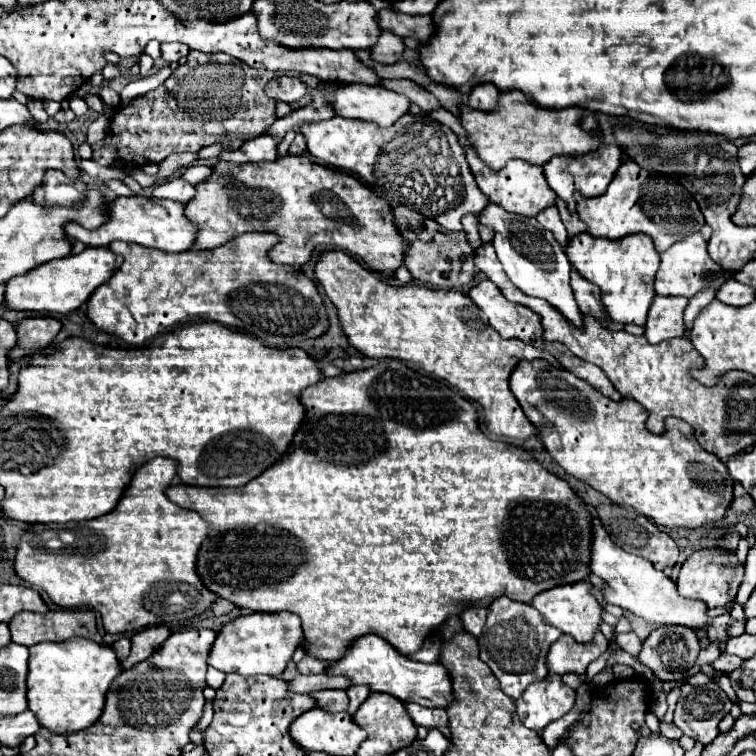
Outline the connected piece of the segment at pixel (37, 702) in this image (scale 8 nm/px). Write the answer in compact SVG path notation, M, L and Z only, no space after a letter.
M89 639L35 643L29 647L29 709L37 715L39 723L53 733L63 735L89 729L103 715L105 695L121 671L121 663L109 645L99 645Z

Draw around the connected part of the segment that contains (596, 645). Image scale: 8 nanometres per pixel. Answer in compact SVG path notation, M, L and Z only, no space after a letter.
M597 631L593 641L589 641L589 643L577 643L573 637L561 635L561 639L557 639L557 643L553 643L553 647L549 649L549 655L547 655L549 677L553 677L553 675L563 677L567 673L585 675L587 665L591 661L595 661L607 649L607 645L609 645L609 641L603 637L601 631Z

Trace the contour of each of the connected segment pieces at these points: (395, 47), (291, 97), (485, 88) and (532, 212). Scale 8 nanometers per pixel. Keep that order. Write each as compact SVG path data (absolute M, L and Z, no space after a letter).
M383 31L381 33L381 39L377 39L375 47L369 49L369 55L375 63L383 63L383 65L389 65L389 63L397 63L401 53L403 53L405 45L403 45L403 39L397 37L395 33L389 33L389 31Z
M275 77L269 85L267 85L267 95L275 101L285 101L285 103L293 103L297 101L301 95L305 93L305 87L293 79L293 77Z
M493 83L477 85L469 95L469 107L479 111L495 111L499 107L499 91Z
M465 147L465 157L469 167L473 169L475 181L479 185L479 189L497 205L501 205L505 211L517 213L517 215L525 215L525 217L535 217L541 209L549 207L555 203L553 191L549 191L549 185L545 183L545 175L543 175L543 167L525 163L521 159L513 159L509 161L501 171L493 171L489 169L481 157L477 155L477 151L473 147Z

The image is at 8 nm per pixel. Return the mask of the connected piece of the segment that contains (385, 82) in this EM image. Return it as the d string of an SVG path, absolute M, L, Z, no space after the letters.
M379 79L379 86L385 87L391 91L405 95L411 99L411 103L415 105L423 105L423 111L433 111L433 109L441 109L441 103L435 99L435 95L431 95L423 87L405 79Z

